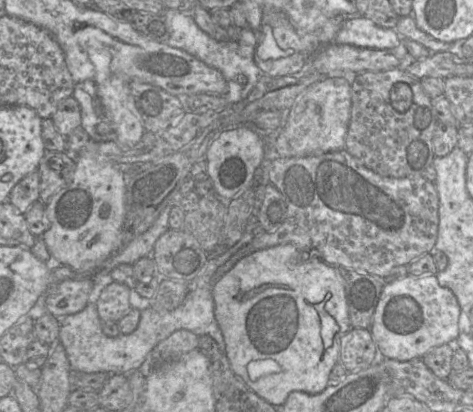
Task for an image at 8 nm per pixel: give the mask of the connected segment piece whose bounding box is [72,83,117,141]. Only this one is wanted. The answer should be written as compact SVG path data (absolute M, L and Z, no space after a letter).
M77 83L72 96L77 100L81 108L81 127L95 141L116 141L116 132L106 135L97 132L97 125L104 119L104 108L98 98L93 99Z

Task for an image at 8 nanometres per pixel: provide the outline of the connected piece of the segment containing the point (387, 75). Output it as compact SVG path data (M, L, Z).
M398 67L386 71L361 72L351 78L351 100L345 146L347 152L384 177L422 177L423 172L433 166L433 135L439 119L433 108L434 99L425 93L420 79Z

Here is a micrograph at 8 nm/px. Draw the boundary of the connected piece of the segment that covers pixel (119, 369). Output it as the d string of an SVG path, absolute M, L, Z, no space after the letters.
M244 232L241 239L226 252L215 258L209 258L198 275L189 281L187 295L178 307L167 311L157 311L152 307L141 310L138 326L130 334L120 334L117 337L105 335L96 304L90 302L82 311L60 319L58 341L65 348L71 370L83 373L103 372L110 375L126 375L130 371L140 369L155 346L179 329L189 330L197 336L209 335L225 354L224 338L215 318L213 275L240 248L250 243L253 237L253 234Z

